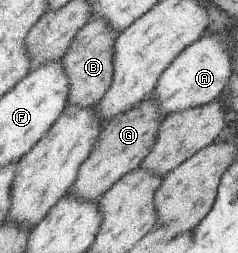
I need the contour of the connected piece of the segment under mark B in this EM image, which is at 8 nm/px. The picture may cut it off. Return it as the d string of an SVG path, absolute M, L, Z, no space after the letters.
M102 17L90 20L90 23L76 35L68 53L63 57L64 69L70 77L72 89L69 103L80 107L92 107L100 103L108 93L114 81L114 54L119 35L120 33Z

